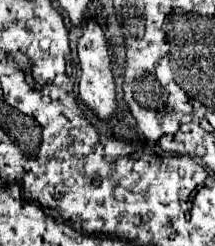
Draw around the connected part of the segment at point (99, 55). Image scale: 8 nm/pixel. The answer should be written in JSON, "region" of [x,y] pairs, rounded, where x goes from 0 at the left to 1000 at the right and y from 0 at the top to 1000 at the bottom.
{"region":[[[409,81],[391,106],[391,138],[363,163],[363,236],[372,236],[372,398],[400,431],[419,431],[474,488],[502,488],[540,455],[540,366],[530,366],[530,309],[512,276],[512,228],[484,130],[447,81]]]}

